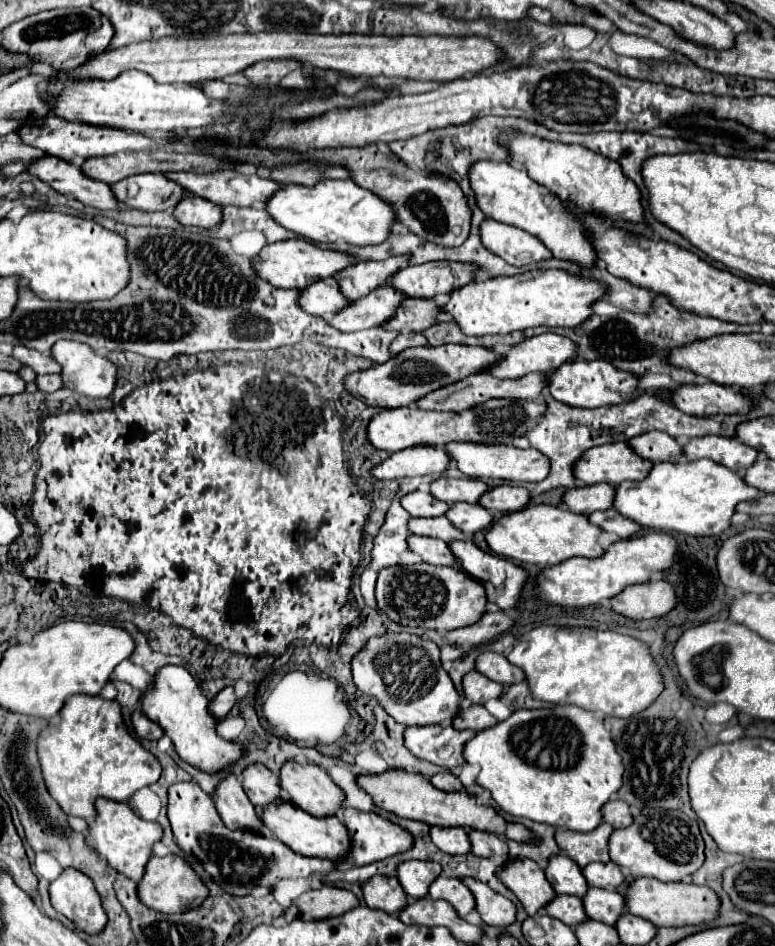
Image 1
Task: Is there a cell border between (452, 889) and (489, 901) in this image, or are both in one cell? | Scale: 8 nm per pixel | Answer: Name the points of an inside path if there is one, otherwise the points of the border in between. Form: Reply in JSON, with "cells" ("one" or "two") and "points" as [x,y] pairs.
{"cells":"two","points":[[461,879],[461,882],[465,883],[465,886],[469,888],[469,890],[473,893],[473,896],[475,897],[475,909]]}

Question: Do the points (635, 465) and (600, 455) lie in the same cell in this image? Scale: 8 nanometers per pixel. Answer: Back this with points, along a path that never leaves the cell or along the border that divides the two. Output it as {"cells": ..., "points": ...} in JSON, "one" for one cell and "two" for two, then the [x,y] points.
{"cells":"one","points":[[603,463]]}

